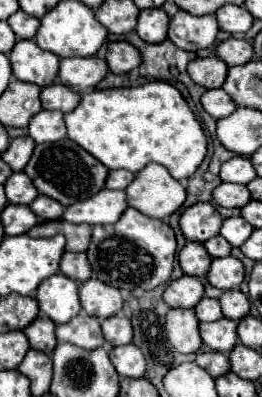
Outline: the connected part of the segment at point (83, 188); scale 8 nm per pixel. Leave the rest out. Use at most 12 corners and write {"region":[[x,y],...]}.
{"region":[[70,138],[38,144],[24,172],[64,206],[100,192],[108,168]]}

